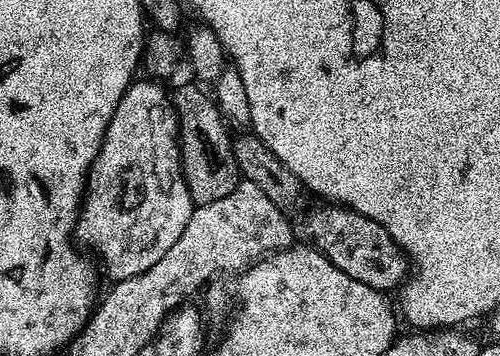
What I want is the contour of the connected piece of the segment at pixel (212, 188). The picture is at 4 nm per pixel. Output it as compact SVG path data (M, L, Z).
M189 82L172 91L174 112L178 114L178 142L182 144L182 172L194 204L212 205L212 201L228 197L240 182L234 140L215 100L206 96L197 82Z

